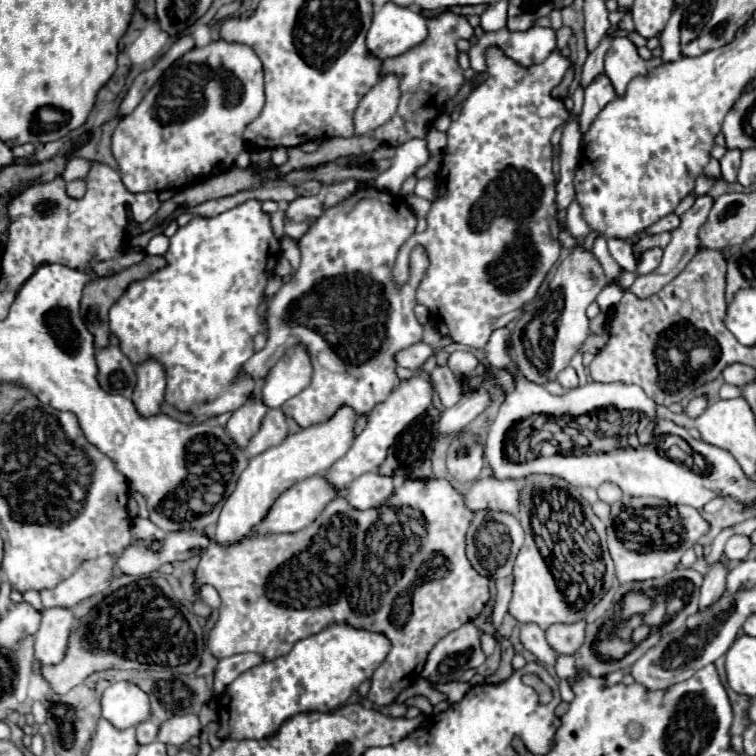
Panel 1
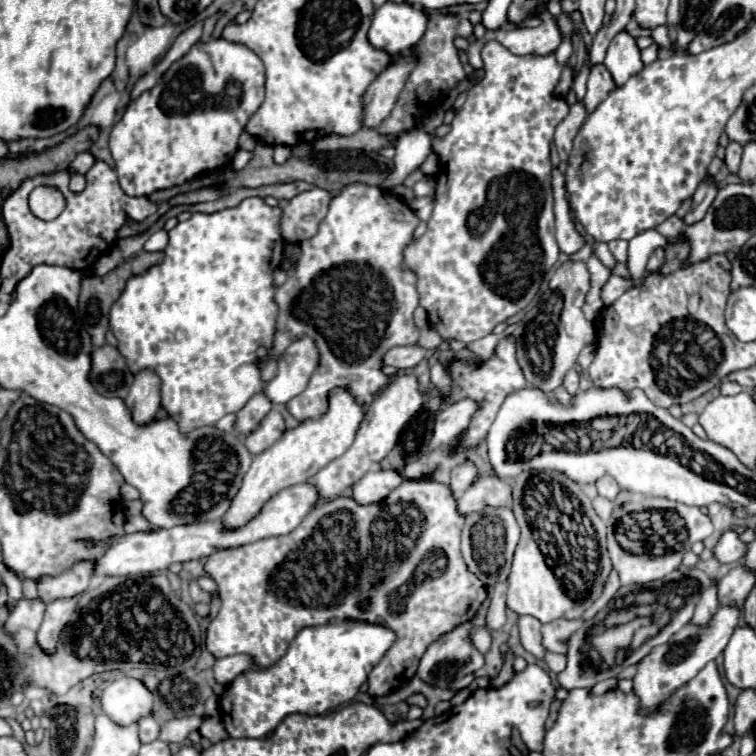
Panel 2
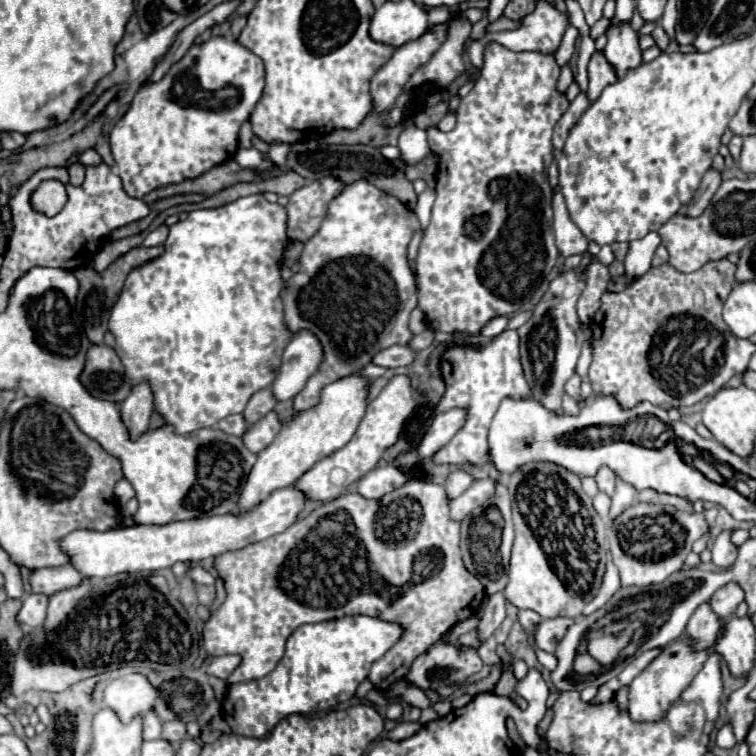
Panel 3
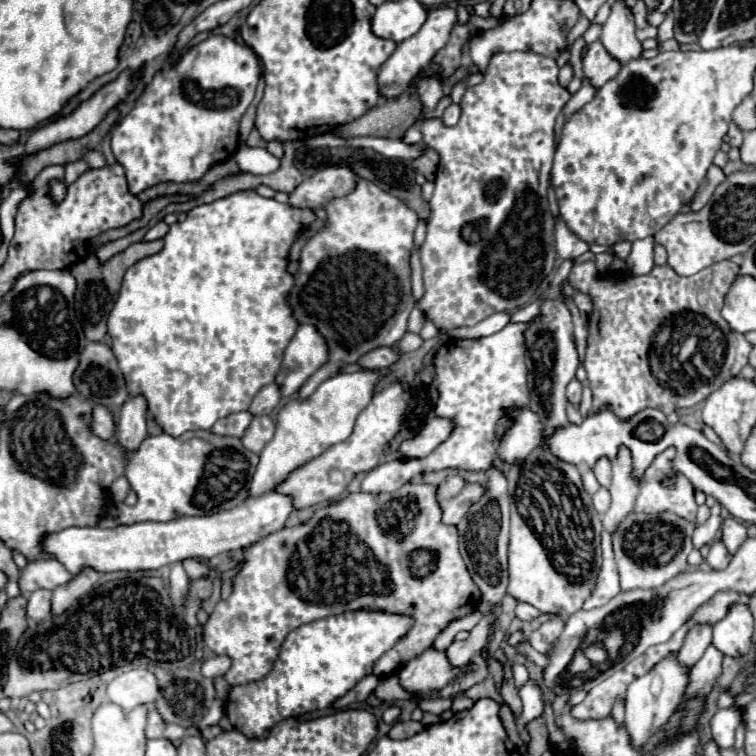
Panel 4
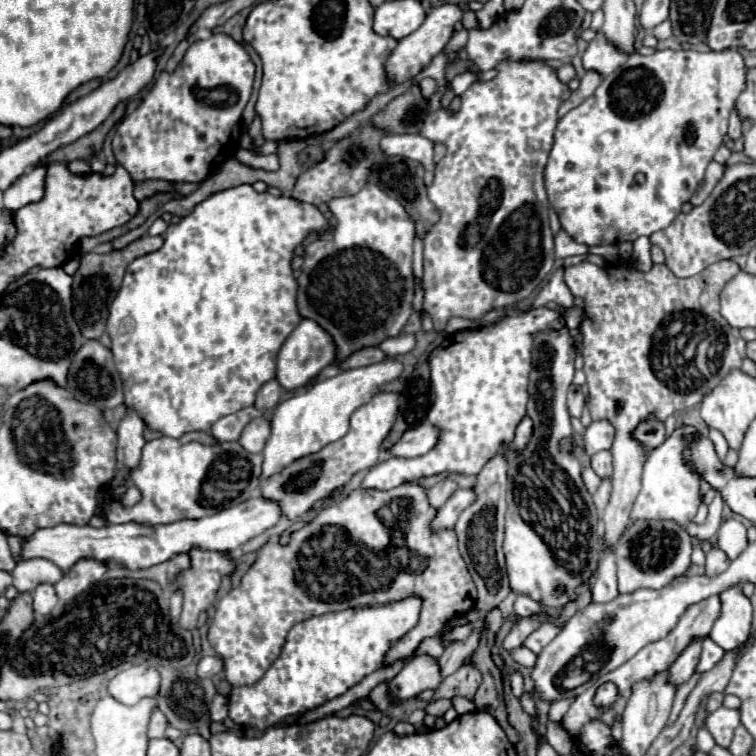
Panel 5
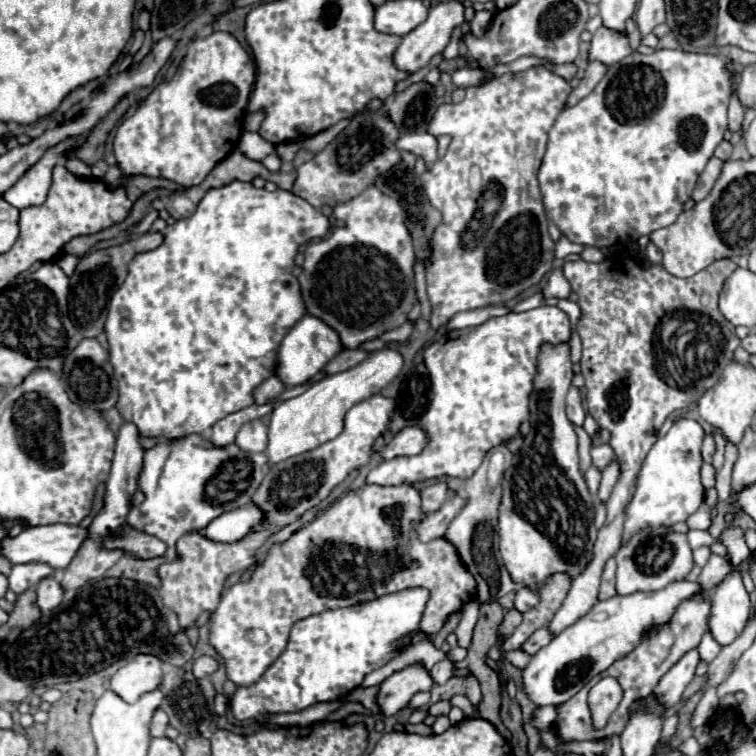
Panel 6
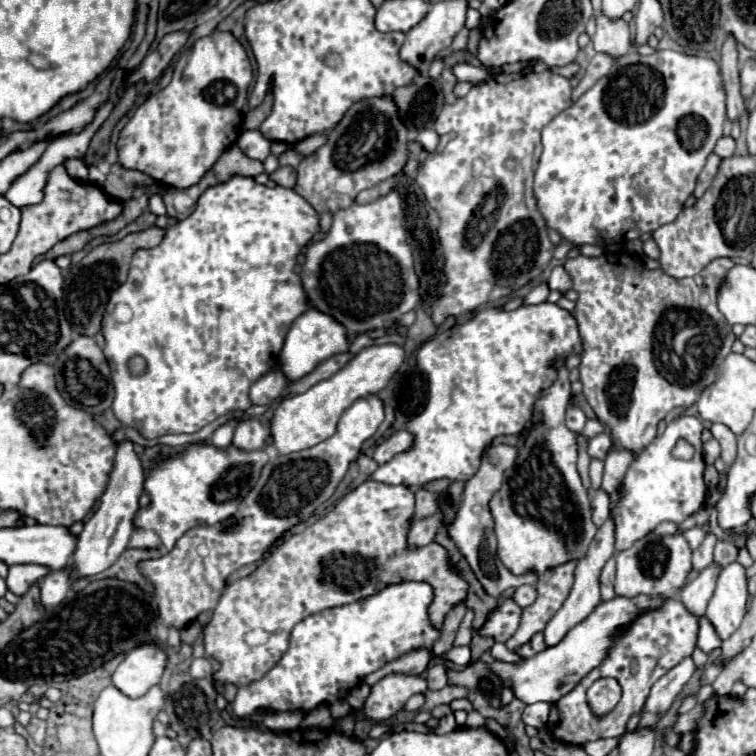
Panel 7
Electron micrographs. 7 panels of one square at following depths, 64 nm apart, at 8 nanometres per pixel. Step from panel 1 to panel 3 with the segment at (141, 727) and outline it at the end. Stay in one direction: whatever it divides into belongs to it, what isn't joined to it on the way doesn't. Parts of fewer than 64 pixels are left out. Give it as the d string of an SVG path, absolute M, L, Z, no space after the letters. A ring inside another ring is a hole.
M150 710L144 714L144 740L156 740L160 738L162 732L162 724L158 720L158 716Z

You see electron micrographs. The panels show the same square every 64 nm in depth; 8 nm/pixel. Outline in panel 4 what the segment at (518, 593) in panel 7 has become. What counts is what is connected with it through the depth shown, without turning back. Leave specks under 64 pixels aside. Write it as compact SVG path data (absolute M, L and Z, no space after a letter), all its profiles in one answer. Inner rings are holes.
M518 602L516 604L516 616L524 622L530 622L532 618L536 618L540 612L538 608L532 608L532 604L524 604L524 602Z

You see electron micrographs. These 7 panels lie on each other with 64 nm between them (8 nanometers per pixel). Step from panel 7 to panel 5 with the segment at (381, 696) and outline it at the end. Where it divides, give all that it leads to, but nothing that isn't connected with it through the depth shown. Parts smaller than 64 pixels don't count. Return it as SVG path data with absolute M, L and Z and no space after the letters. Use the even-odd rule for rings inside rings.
M414 656L390 682L388 694L392 702L414 698L422 690L434 690L442 682L438 662L430 656Z

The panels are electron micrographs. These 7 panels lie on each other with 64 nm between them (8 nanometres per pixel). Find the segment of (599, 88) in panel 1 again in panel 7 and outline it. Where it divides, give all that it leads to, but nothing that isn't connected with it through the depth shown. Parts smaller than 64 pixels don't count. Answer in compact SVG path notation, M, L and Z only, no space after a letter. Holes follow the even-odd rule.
M598 12L596 14L596 34L592 38L592 44L596 52L606 52L614 58L620 58L632 50L630 28L624 22L624 18L608 20L608 16Z

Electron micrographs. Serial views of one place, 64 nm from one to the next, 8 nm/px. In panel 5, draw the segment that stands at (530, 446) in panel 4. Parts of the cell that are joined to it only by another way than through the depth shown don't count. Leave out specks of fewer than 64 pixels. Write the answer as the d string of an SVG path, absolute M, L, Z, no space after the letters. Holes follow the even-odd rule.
M526 416L526 418L518 424L518 428L516 428L516 436L514 436L514 440L510 442L510 448L512 448L512 450L522 450L522 448L528 444L530 436L532 436L532 420Z

